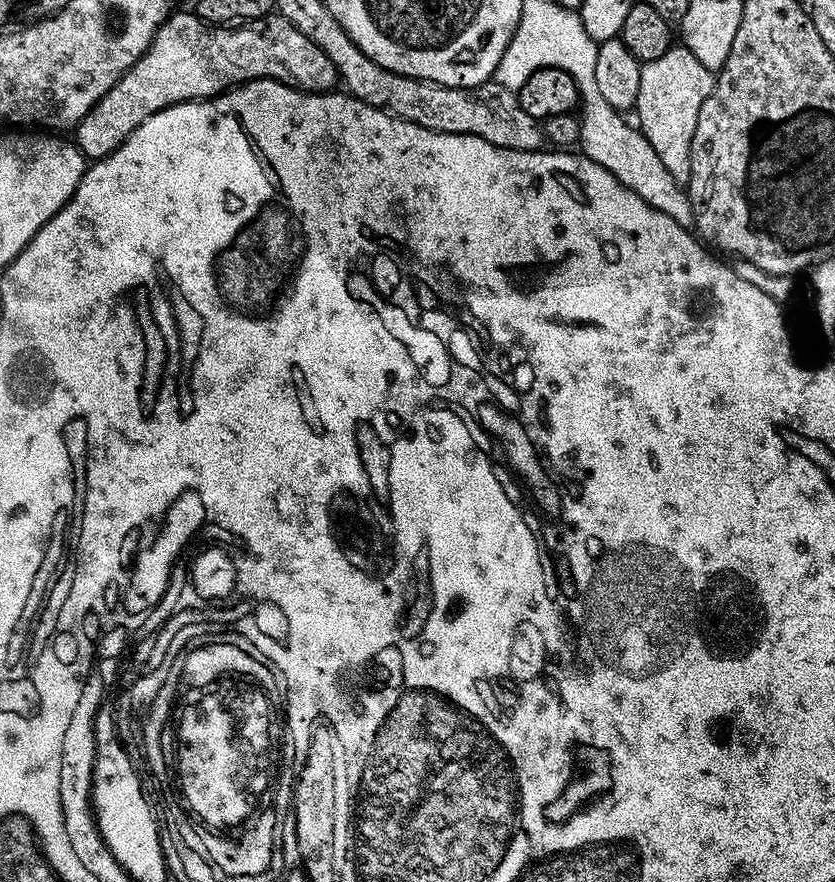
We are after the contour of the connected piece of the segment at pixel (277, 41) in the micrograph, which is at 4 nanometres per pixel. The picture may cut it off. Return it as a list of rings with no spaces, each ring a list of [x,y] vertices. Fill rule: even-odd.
[[[173,11],[162,27],[156,31],[152,45],[144,51],[144,56],[134,62],[130,71],[88,111],[74,129],[74,143],[89,161],[103,160],[133,132],[143,120],[150,118],[158,110],[188,100],[206,100],[221,92],[239,86],[250,80],[280,80],[302,92],[327,92],[338,84],[336,67],[330,58],[306,34],[297,30],[290,21],[279,14],[261,16],[260,19],[241,23],[239,26],[209,26],[196,15],[195,11]]]

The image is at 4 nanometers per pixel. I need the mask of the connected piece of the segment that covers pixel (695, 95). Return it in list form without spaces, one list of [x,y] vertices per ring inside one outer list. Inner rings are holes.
[[[683,46],[668,48],[666,54],[662,54],[662,58],[647,61],[640,69],[640,85],[638,86],[638,98],[634,109],[634,115],[640,119],[638,127],[650,142],[650,146],[654,146],[654,154],[658,154],[658,158],[662,158],[662,164],[666,166],[666,170],[670,170],[670,174],[679,184],[687,185],[690,178],[692,135],[696,129],[698,114],[702,110],[702,102],[706,102],[706,98],[712,93],[713,87],[713,69],[702,66],[702,62],[698,62],[698,58],[694,58],[694,54]]]

